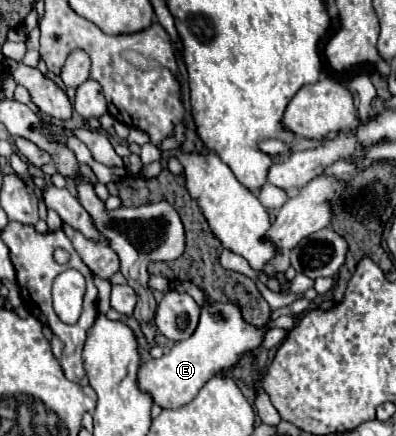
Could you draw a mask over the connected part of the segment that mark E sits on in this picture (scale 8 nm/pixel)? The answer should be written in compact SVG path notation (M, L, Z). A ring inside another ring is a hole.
M209 302L201 308L201 320L191 338L177 342L169 354L161 358L151 358L139 368L137 382L145 394L151 394L153 404L173 410L191 402L201 386L219 374L223 368L233 366L239 356L257 348L263 340L263 330L247 324L241 310L229 302Z

